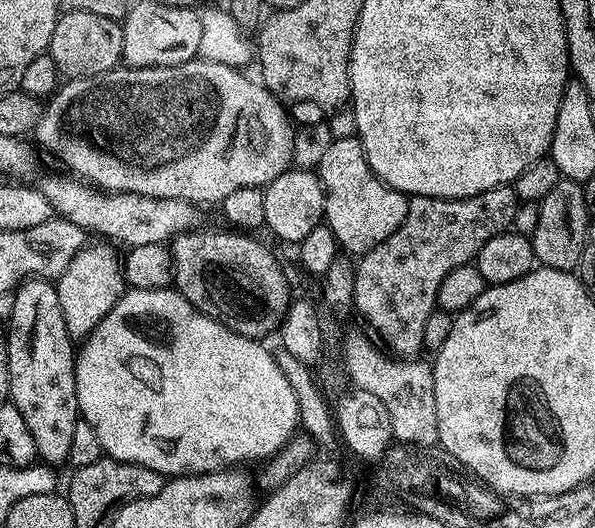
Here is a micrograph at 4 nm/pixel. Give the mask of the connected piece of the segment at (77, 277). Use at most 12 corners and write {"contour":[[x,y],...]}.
{"contour":[[112,245],[82,246],[55,282],[84,340],[127,289]]}

